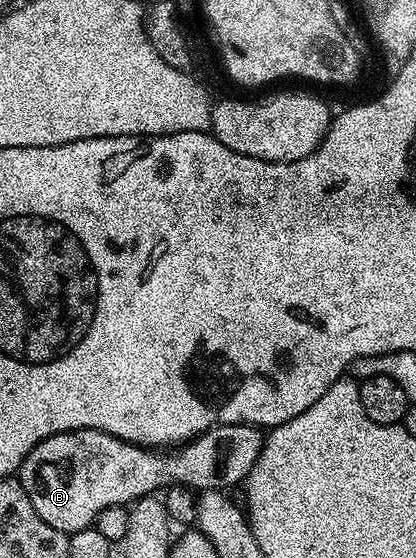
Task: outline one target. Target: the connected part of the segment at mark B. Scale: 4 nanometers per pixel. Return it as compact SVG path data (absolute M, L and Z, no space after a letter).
M217 424L174 450L156 450L131 444L101 430L74 428L71 432L58 432L42 440L19 467L17 479L22 482L25 494L29 494L33 510L37 510L37 514L41 514L49 526L70 534L92 527L101 510L130 505L143 496L158 493L158 488L171 490L182 486L187 490L195 488L199 492L218 492L232 490L238 484L240 487L253 470L263 449L264 439L264 429L256 428L253 424Z

